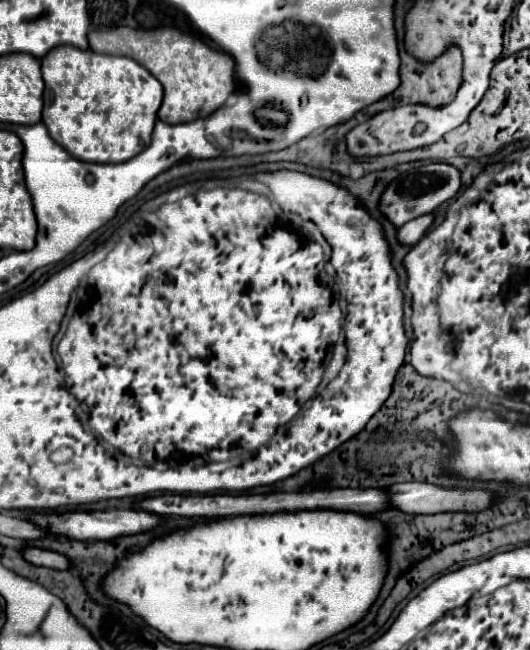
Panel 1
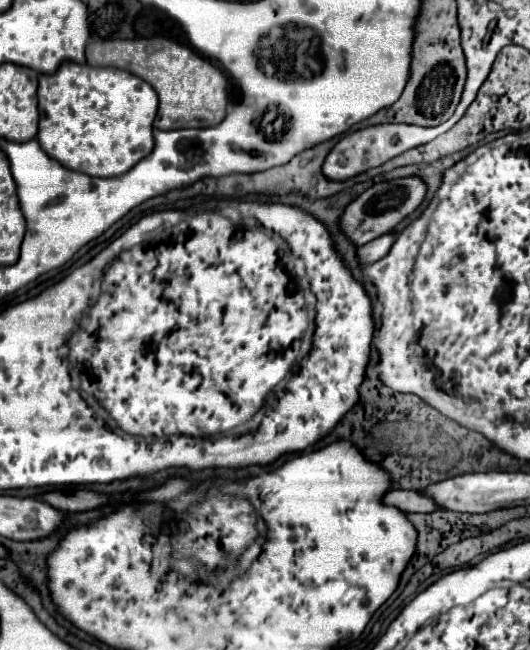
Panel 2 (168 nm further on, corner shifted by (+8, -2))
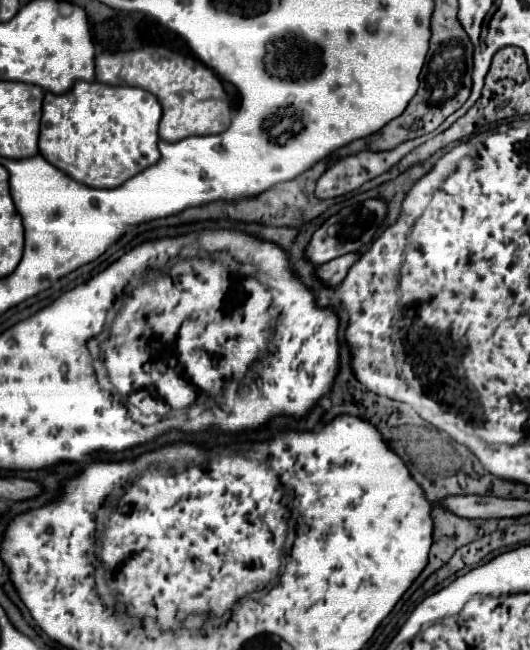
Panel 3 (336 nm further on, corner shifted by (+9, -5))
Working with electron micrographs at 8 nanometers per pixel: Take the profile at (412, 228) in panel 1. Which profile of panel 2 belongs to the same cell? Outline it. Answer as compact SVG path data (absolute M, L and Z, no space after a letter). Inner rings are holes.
M384 233L382 237L378 237L378 239L374 239L374 241L366 243L366 245L362 245L362 247L358 249L360 261L362 261L364 265L376 263L378 259L382 259L382 257L390 251L390 247L394 245L394 241L396 241L396 235L394 235L394 233Z

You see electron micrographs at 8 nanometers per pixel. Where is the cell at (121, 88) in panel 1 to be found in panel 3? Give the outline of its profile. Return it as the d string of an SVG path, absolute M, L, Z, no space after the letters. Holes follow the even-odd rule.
M77 82L67 94L45 94L39 154L63 170L73 180L91 188L117 188L125 180L153 166L159 154L157 126L161 120L161 106L153 94L143 88L131 86L107 86L101 82Z

